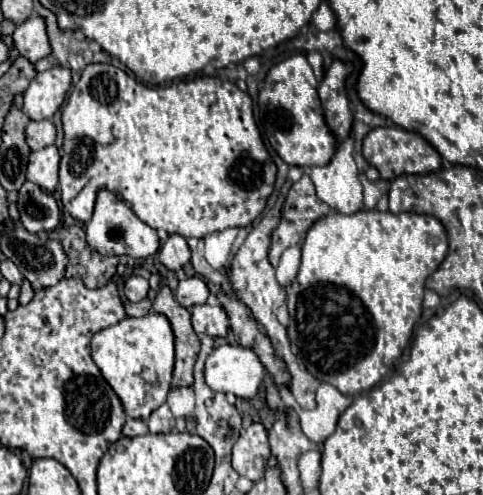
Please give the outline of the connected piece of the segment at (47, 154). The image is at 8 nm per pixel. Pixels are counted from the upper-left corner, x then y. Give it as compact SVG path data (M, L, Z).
M45 146L41 150L31 152L29 166L27 166L27 180L35 182L47 192L53 192L57 186L57 172L59 172L59 152L57 146Z

